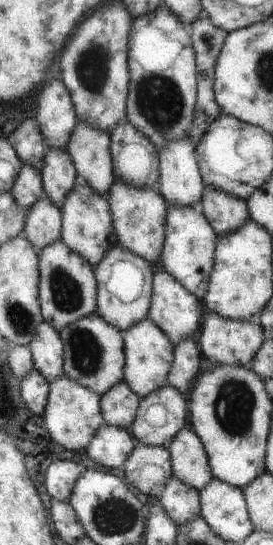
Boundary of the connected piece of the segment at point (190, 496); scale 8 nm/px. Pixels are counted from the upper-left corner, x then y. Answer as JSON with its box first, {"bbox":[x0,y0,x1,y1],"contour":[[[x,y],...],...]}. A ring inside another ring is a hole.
{"bbox":[157,478,200,526],"contour":[[[171,478],[157,498],[158,504],[177,526],[191,523],[200,515],[198,491],[187,487],[177,479]]]}

